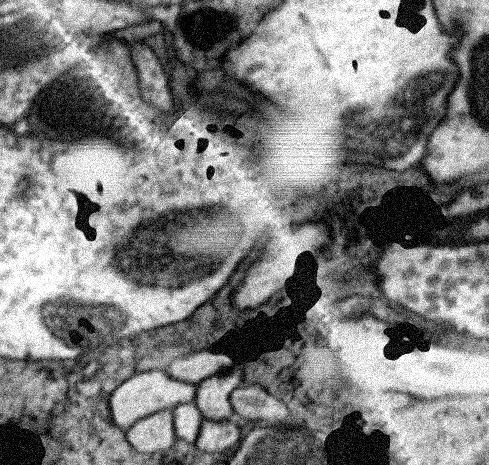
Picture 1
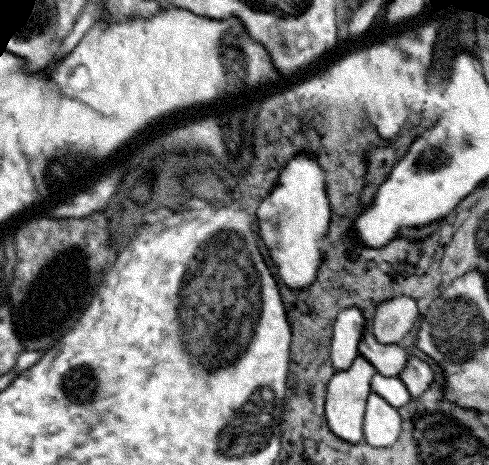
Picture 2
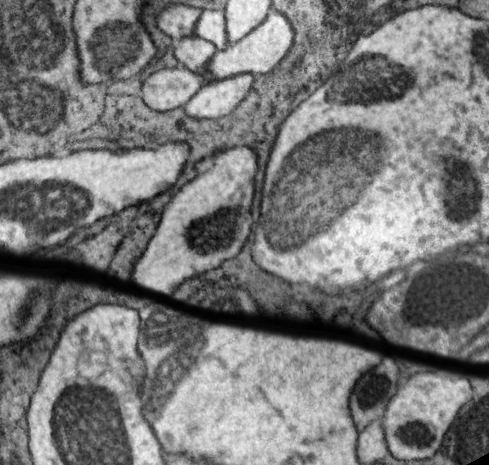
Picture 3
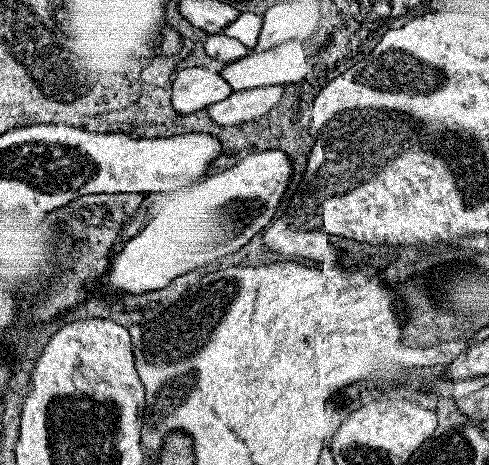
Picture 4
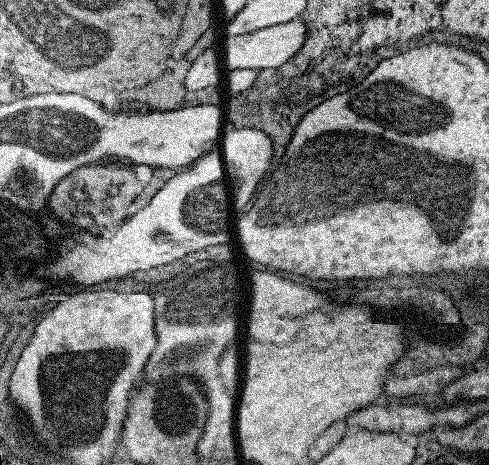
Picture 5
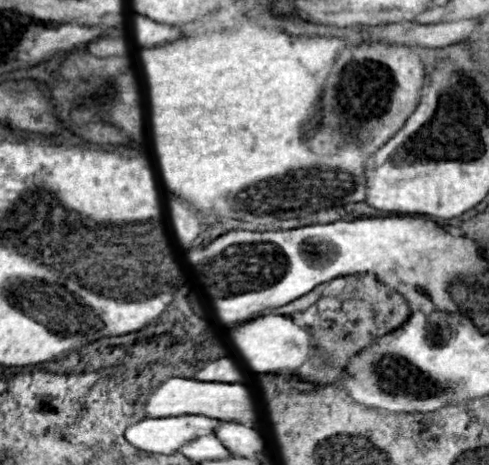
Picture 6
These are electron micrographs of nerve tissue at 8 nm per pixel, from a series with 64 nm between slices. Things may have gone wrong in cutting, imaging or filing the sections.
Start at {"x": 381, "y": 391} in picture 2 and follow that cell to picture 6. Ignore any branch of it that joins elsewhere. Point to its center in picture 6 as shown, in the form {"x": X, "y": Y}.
{"x": 206, "y": 448}

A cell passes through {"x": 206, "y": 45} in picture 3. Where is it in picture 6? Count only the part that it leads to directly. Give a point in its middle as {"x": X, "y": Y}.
{"x": 242, "y": 440}

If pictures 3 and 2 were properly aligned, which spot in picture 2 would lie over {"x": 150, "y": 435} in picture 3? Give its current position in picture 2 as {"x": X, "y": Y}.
{"x": 212, "y": 21}

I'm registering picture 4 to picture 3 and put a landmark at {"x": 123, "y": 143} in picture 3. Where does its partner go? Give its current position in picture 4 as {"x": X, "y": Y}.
{"x": 142, "y": 130}

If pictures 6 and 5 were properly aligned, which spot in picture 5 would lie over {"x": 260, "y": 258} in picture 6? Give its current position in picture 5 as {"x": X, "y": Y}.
{"x": 209, "y": 217}

